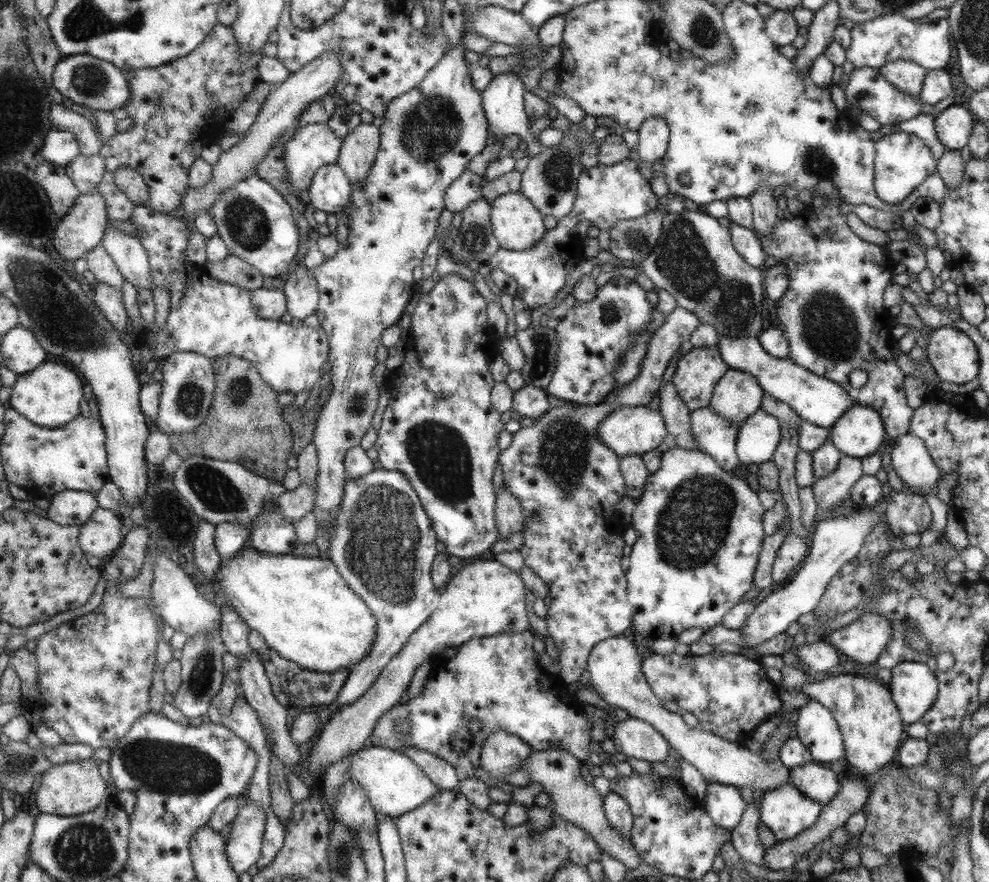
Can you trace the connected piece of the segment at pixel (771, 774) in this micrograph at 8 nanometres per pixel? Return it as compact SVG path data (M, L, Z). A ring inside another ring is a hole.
M614 636L593 646L587 658L589 683L597 696L609 706L625 710L628 716L650 724L672 746L679 758L683 758L698 770L706 784L727 784L734 787L747 786L755 790L773 790L786 782L789 783L790 772L781 761L766 759L753 748L732 741L726 741L715 733L701 728L689 728L679 715L663 709L651 686L645 684L641 674L641 663L635 646L627 638Z

